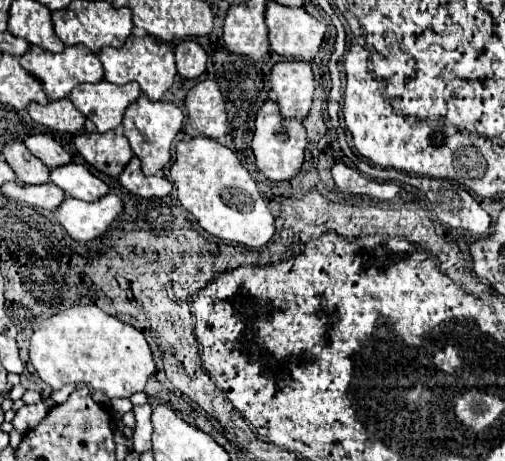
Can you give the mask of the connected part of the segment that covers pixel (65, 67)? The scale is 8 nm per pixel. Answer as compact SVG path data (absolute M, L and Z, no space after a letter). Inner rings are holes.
M78 44L78 46L68 46L62 54L52 54L52 52L46 52L38 46L32 46L30 52L26 52L24 56L20 56L20 64L22 68L36 76L44 90L46 90L46 96L50 100L62 100L62 98L68 98L72 88L76 84L82 84L82 82L100 82L104 80L104 70L102 70L102 64L98 60L98 56L94 52L90 52L86 46Z

